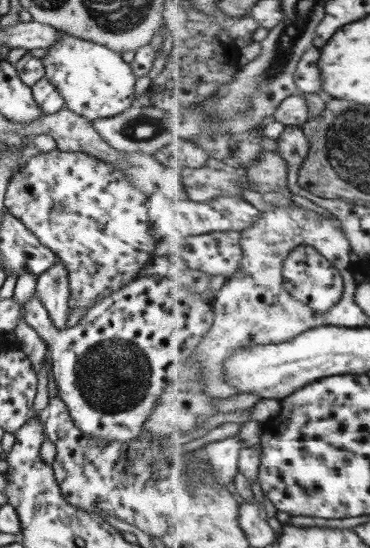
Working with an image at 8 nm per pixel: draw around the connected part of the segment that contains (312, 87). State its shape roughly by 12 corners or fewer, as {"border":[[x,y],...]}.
{"border":[[310,47],[296,73],[301,92],[325,94],[319,59]]}

